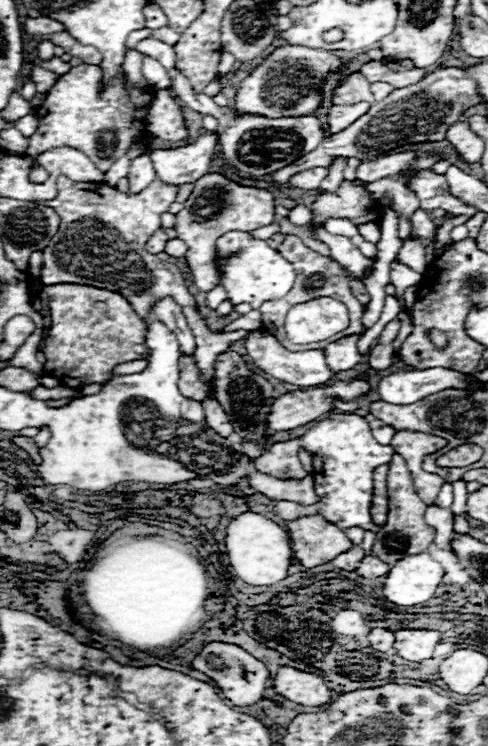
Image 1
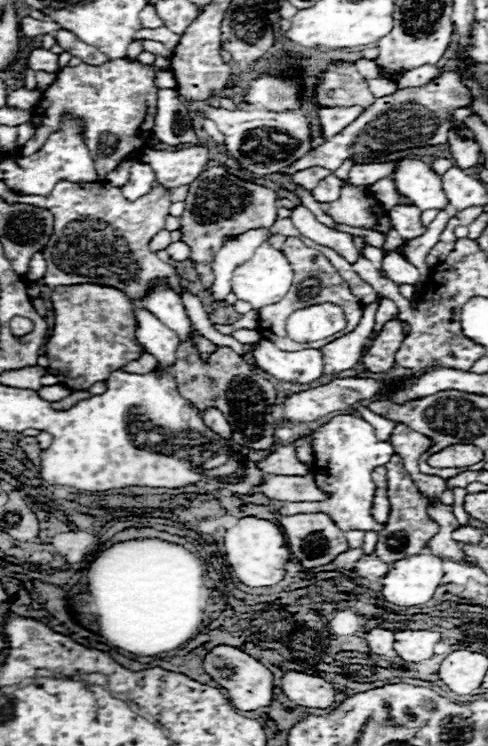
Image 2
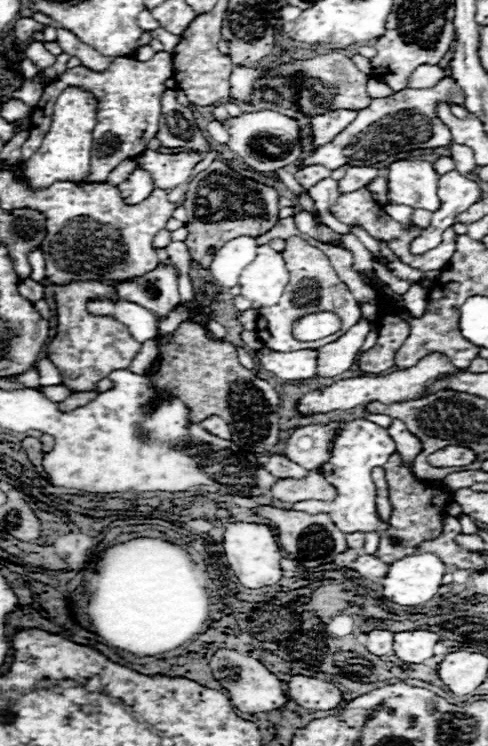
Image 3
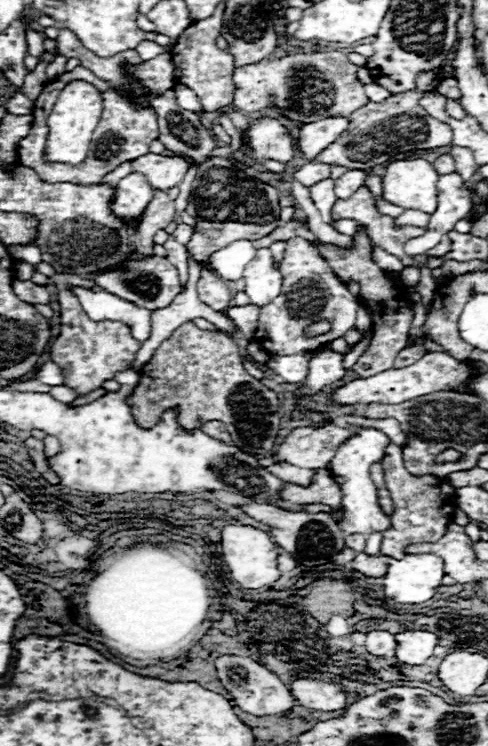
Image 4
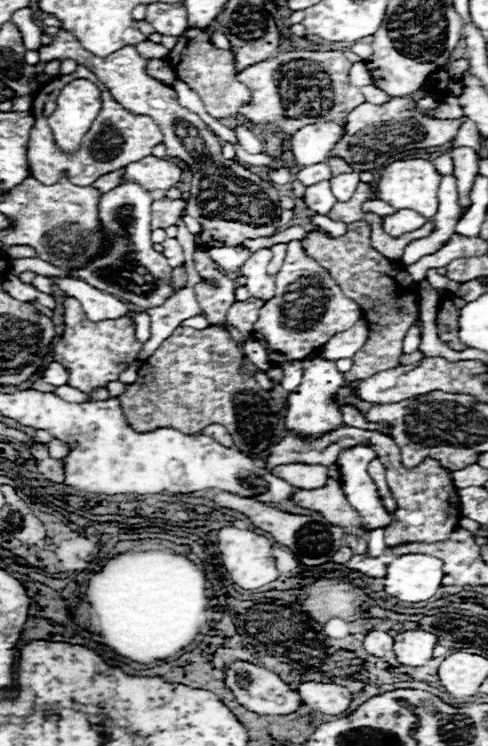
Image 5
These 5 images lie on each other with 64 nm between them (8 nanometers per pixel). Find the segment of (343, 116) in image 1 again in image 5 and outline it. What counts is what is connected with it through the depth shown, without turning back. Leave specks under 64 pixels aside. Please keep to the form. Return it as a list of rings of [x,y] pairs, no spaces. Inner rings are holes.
[[[336,122],[308,124],[294,134],[292,154],[300,166],[324,162],[340,136],[342,136],[342,126]]]

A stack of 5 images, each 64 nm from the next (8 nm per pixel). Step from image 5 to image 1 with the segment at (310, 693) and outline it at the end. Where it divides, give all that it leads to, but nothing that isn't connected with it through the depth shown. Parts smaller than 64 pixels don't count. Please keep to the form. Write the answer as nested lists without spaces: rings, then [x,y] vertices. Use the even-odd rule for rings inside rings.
[[[280,666],[274,680],[272,688],[276,694],[284,696],[290,702],[304,704],[304,706],[322,706],[330,702],[330,688],[326,682],[310,672],[296,670],[292,666]]]

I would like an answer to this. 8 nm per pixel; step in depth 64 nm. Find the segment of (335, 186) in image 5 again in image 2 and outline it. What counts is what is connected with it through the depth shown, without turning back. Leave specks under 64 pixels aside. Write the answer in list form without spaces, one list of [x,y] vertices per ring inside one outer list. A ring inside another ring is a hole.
[[[398,160],[390,162],[374,162],[374,164],[356,164],[350,170],[348,182],[354,186],[370,186],[382,178],[392,178],[396,172]]]

